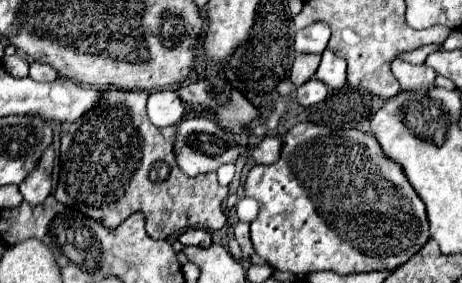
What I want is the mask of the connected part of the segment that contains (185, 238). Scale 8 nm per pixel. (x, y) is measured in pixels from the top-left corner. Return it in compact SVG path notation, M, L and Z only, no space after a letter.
M187 230L179 236L179 242L183 246L201 246L207 248L211 246L211 234L207 230Z

